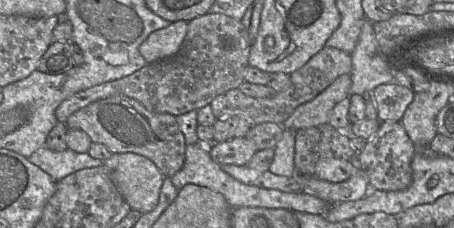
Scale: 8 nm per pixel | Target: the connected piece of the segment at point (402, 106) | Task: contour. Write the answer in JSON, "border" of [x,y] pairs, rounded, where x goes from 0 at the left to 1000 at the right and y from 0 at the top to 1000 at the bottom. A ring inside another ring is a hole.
{"border":[[[868,360],[830,377],[822,417],[833,526],[881,535],[914,408]]]}

